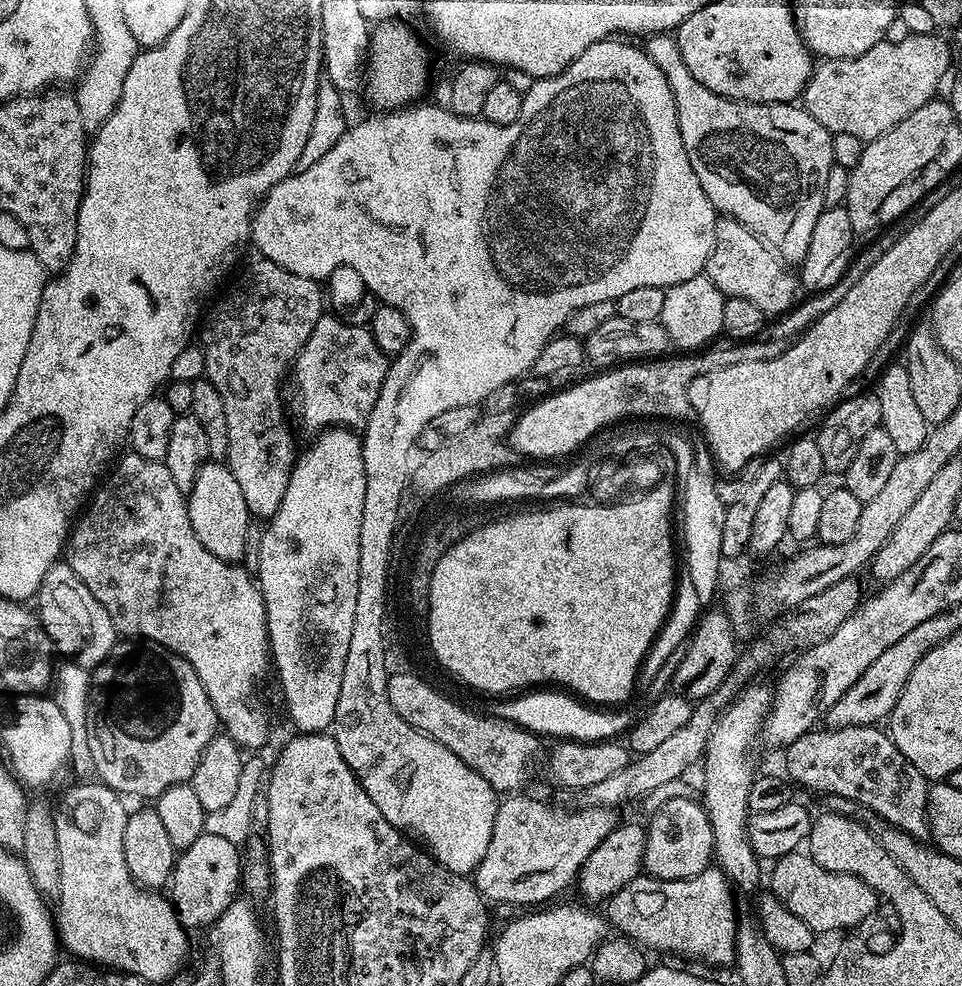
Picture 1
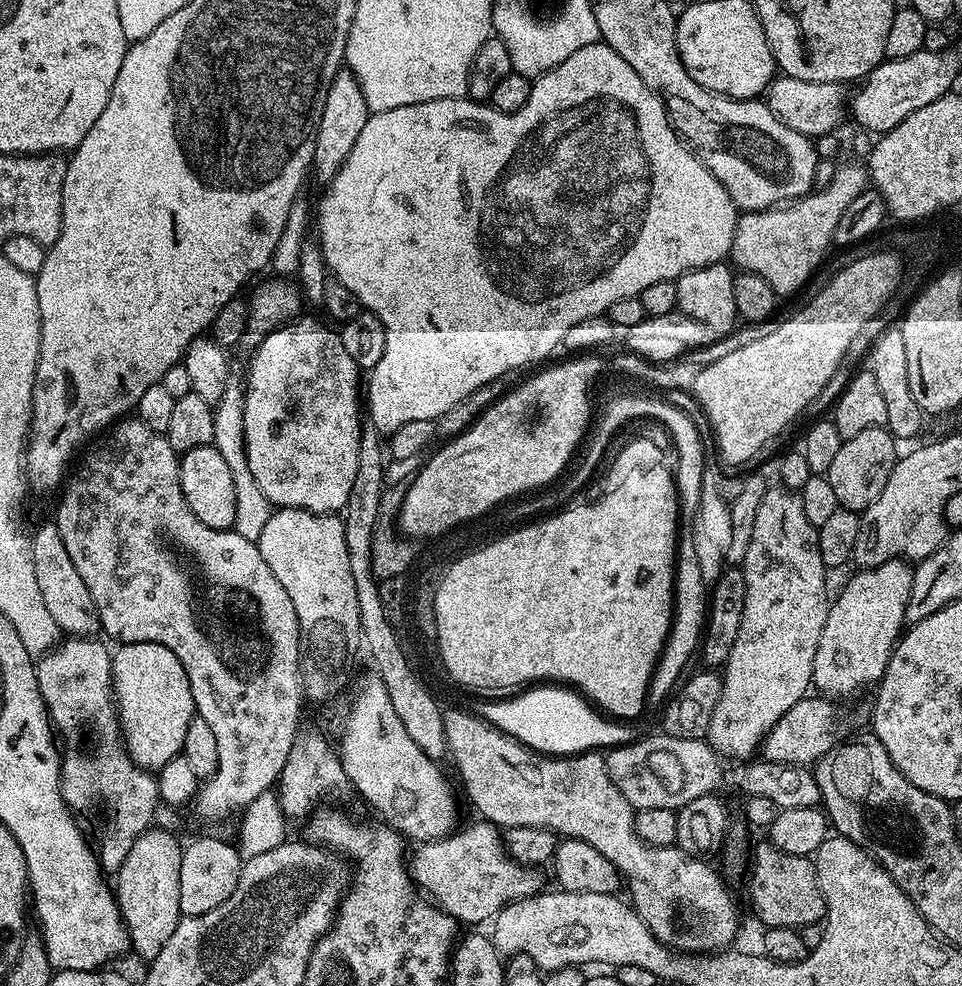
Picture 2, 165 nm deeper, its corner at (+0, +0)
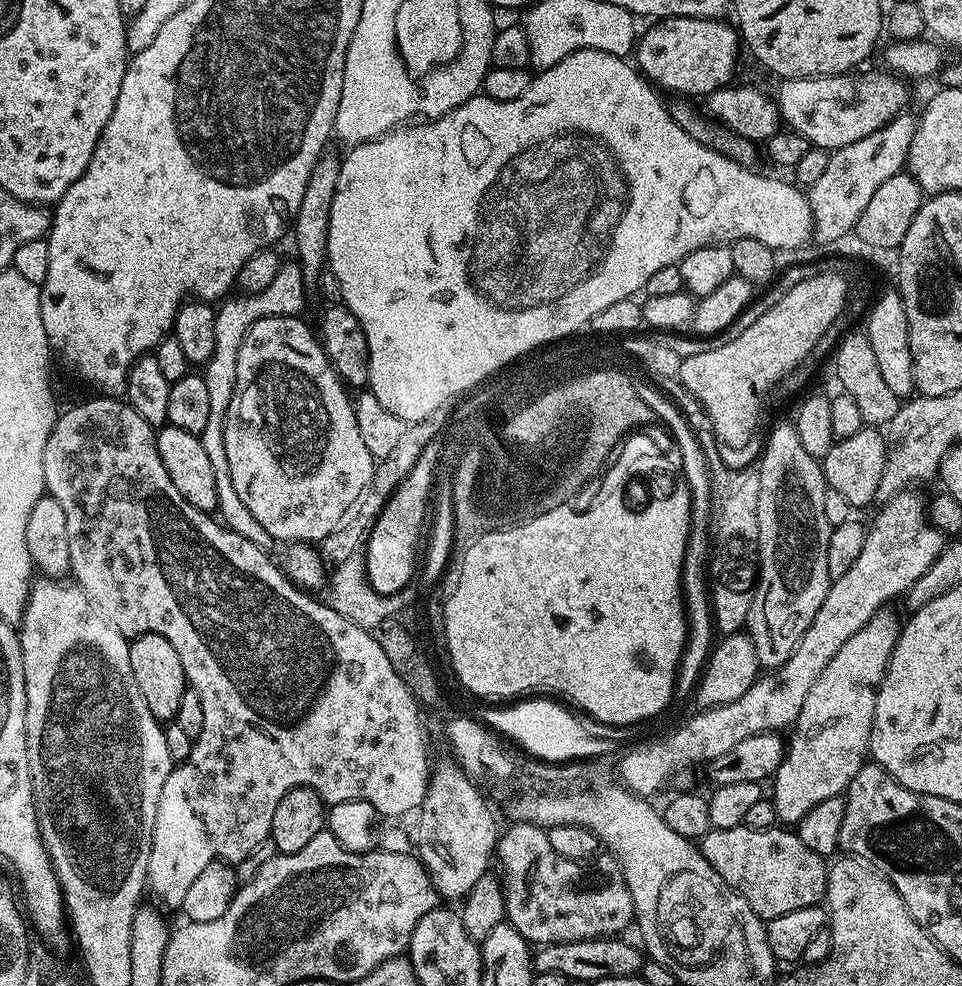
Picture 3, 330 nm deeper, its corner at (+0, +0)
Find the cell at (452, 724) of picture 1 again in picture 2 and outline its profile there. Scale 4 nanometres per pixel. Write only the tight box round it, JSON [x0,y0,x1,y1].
[444,708,740,954]

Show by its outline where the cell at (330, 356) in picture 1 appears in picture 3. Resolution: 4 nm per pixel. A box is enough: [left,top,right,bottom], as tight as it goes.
[224,316,377,542]

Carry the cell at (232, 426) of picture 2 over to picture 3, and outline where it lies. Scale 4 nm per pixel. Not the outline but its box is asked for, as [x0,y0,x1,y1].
[199,263,309,550]

